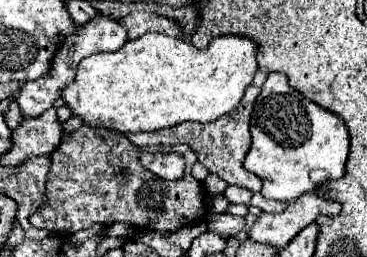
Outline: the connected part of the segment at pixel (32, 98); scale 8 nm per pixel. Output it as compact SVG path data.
M100 16L100 18L96 18L96 22L90 22L88 26L80 26L76 36L72 34L68 38L62 38L62 44L60 44L60 48L58 48L58 52L54 56L54 68L46 76L36 78L32 82L26 82L24 88L20 90L18 106L22 110L22 116L24 118L40 116L44 110L52 108L54 100L60 98L60 90L64 86L68 86L68 82L72 82L72 78L76 74L76 66L80 64L82 58L86 58L90 54L98 54L98 52L114 52L120 46L124 46L124 42L126 42L124 26L120 26L118 20L114 20L110 16Z

